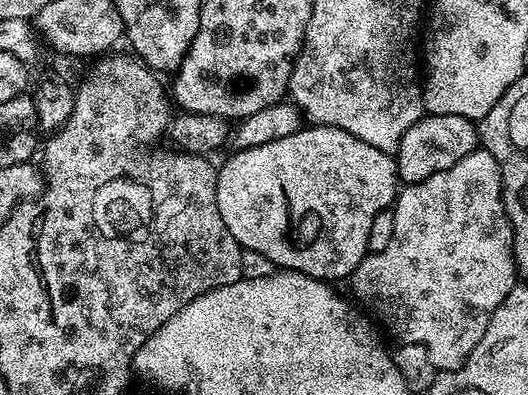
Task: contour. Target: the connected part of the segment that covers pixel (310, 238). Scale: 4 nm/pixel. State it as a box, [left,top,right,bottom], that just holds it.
[217,124,401,279]

